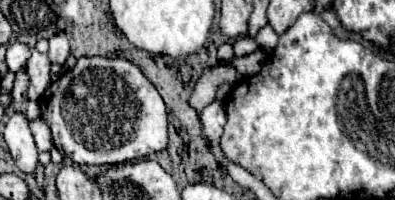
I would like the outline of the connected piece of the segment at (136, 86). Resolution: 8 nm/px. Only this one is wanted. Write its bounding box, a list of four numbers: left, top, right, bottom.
[38,58,168,164]

